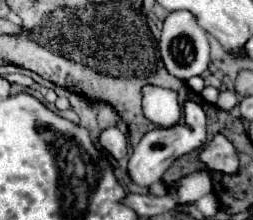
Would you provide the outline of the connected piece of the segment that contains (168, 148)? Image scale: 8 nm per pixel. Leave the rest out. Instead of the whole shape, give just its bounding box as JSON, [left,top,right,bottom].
[127,103,205,186]

